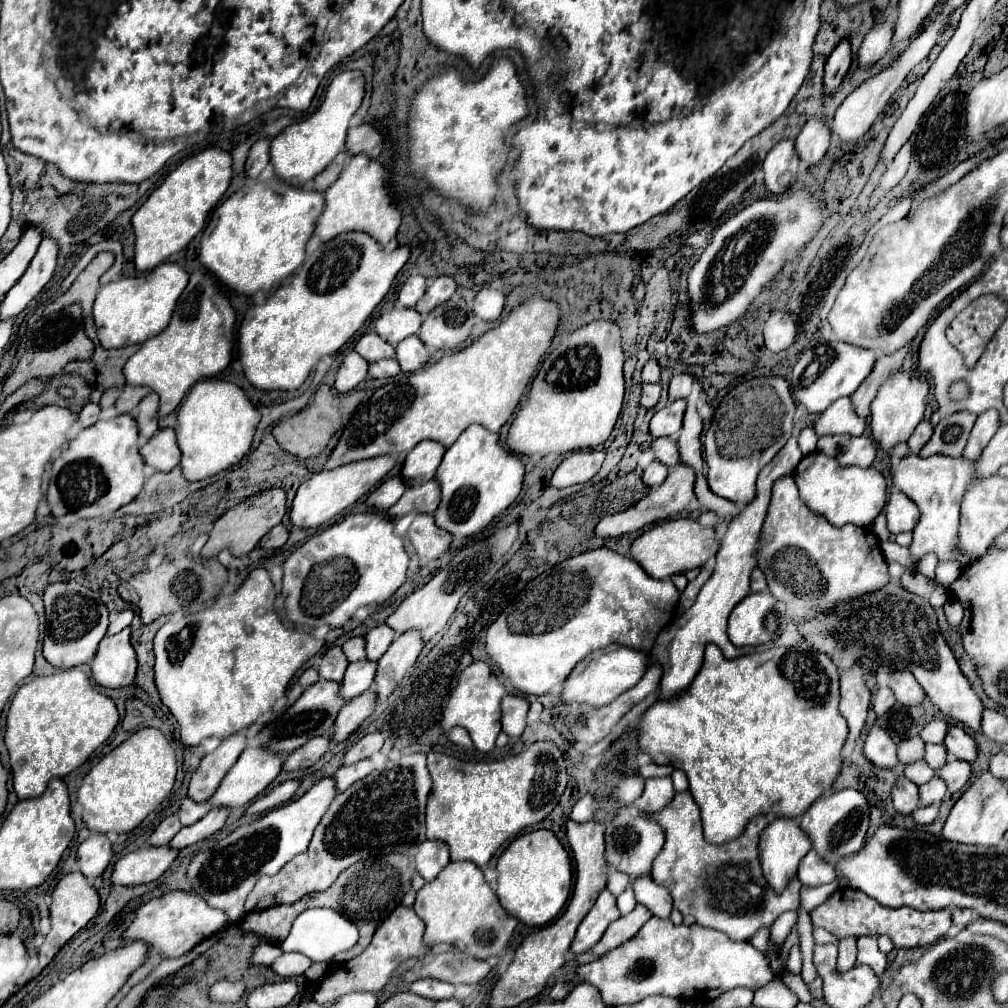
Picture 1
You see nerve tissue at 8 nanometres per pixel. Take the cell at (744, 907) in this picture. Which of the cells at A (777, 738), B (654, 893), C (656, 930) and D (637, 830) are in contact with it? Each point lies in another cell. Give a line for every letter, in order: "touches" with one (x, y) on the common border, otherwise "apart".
A: touches (702, 827)
B: touches (664, 888)
C: touches (722, 931)
D: touches (663, 837)

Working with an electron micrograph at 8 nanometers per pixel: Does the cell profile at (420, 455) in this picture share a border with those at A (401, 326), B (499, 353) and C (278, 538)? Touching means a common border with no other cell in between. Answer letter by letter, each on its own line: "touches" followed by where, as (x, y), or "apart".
A: apart
B: touches (425, 440)
C: apart

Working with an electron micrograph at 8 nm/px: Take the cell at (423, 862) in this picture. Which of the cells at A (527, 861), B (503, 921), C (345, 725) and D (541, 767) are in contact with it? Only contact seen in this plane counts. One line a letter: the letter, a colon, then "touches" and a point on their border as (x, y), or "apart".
A: apart
B: touches (438, 873)
C: apart
D: touches (445, 843)

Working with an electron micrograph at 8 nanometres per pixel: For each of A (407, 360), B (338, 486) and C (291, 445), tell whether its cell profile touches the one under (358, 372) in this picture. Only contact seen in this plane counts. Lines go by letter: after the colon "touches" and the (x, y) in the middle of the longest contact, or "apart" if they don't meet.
A: apart
B: apart
C: touches (345, 392)

